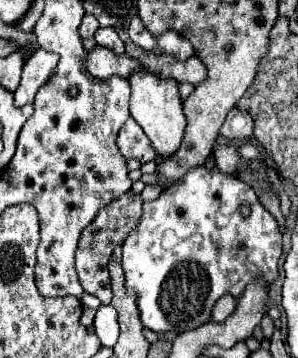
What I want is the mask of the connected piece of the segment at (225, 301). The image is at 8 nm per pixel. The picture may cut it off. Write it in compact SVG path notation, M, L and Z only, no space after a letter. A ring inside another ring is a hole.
M226 294L226 296L222 296L222 300L218 300L218 304L214 304L214 312L210 314L210 320L222 322L222 320L226 320L226 316L230 316L234 312L234 308L236 308L234 296Z

